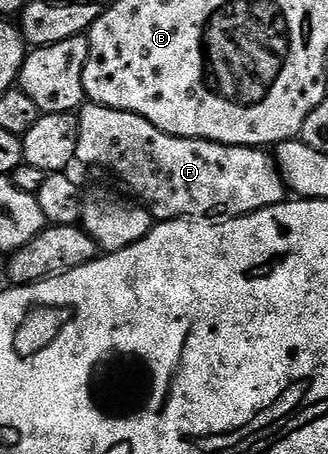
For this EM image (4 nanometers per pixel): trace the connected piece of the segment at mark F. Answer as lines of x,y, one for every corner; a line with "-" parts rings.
91,102
85,103
79,109
78,115
80,121
77,161
88,168
101,168
102,171
117,176
133,192
131,195
152,215
153,221
248,216
285,199
286,185
280,175
280,169
276,167
273,153
264,148
247,148
237,144
219,144
213,140
171,136
158,130
158,126
146,122
146,118
138,114

